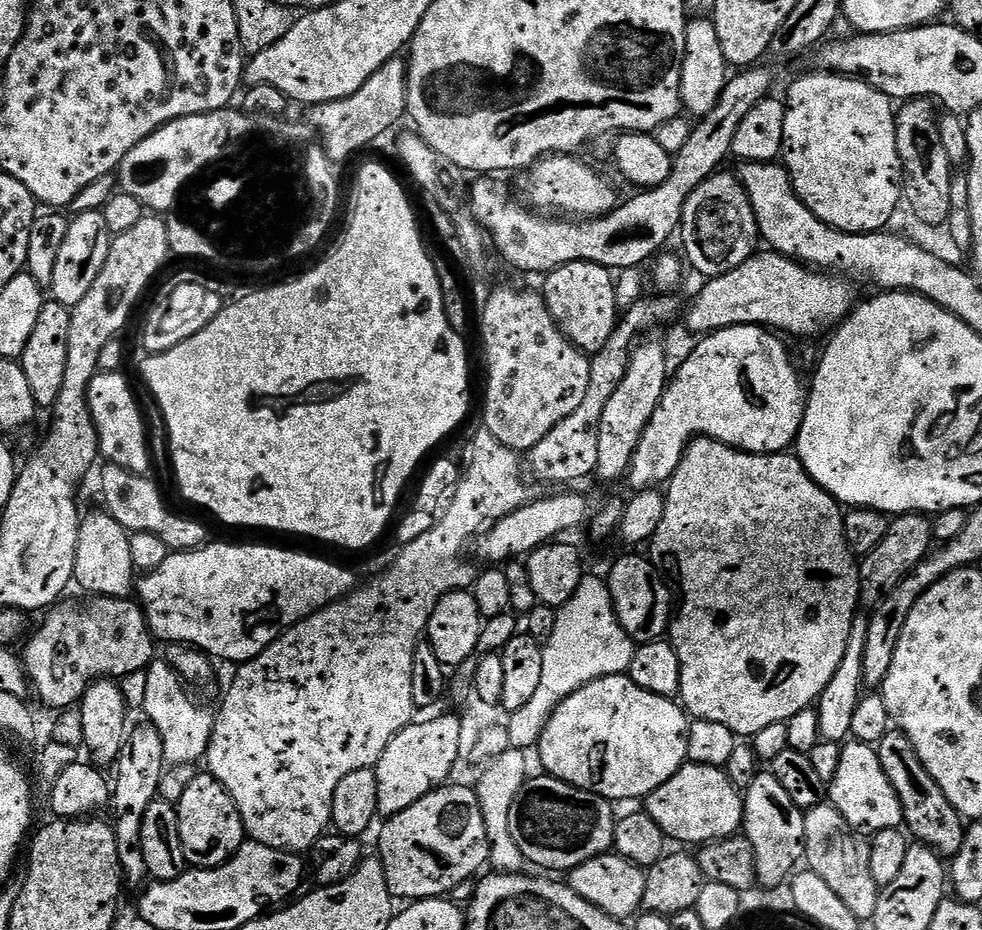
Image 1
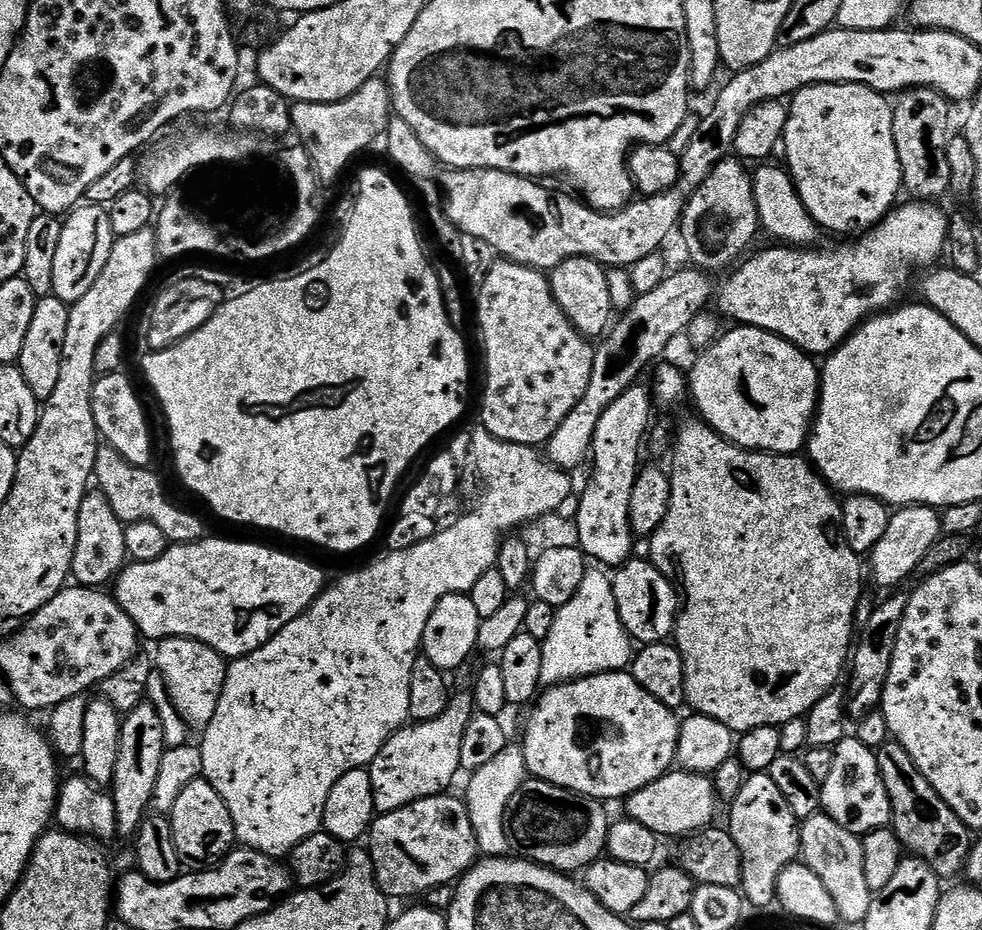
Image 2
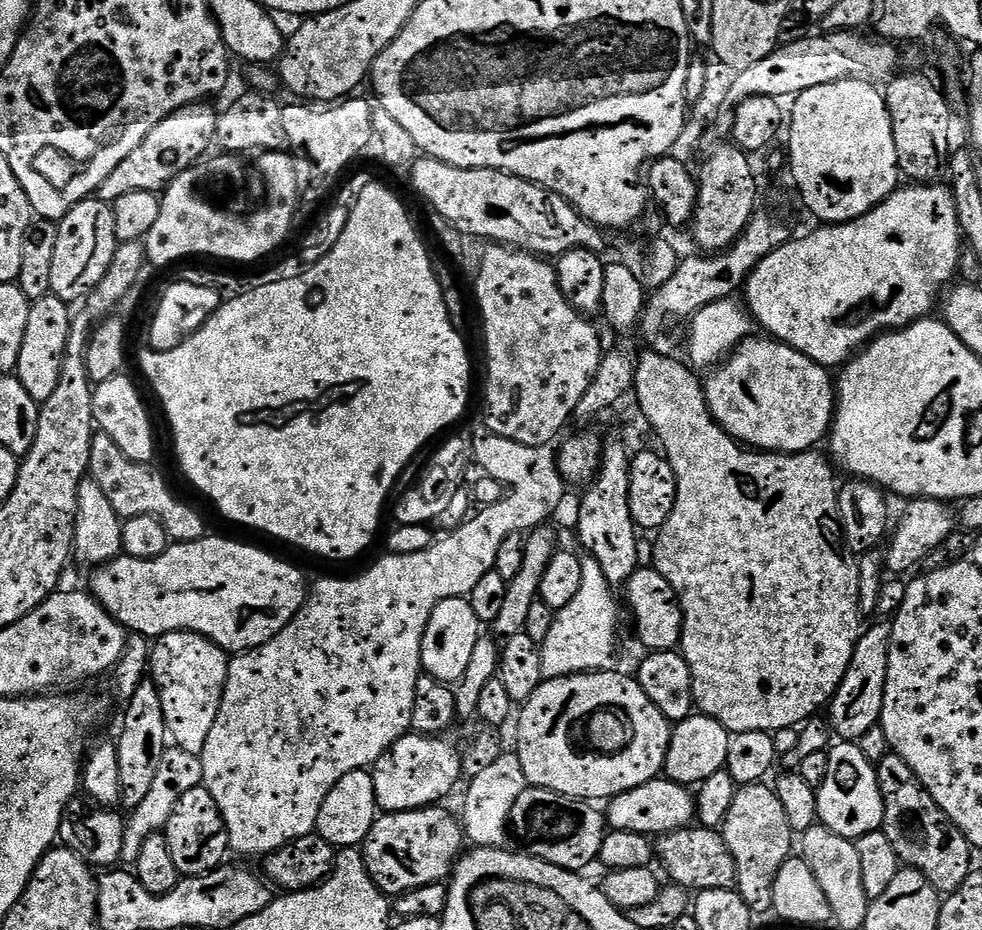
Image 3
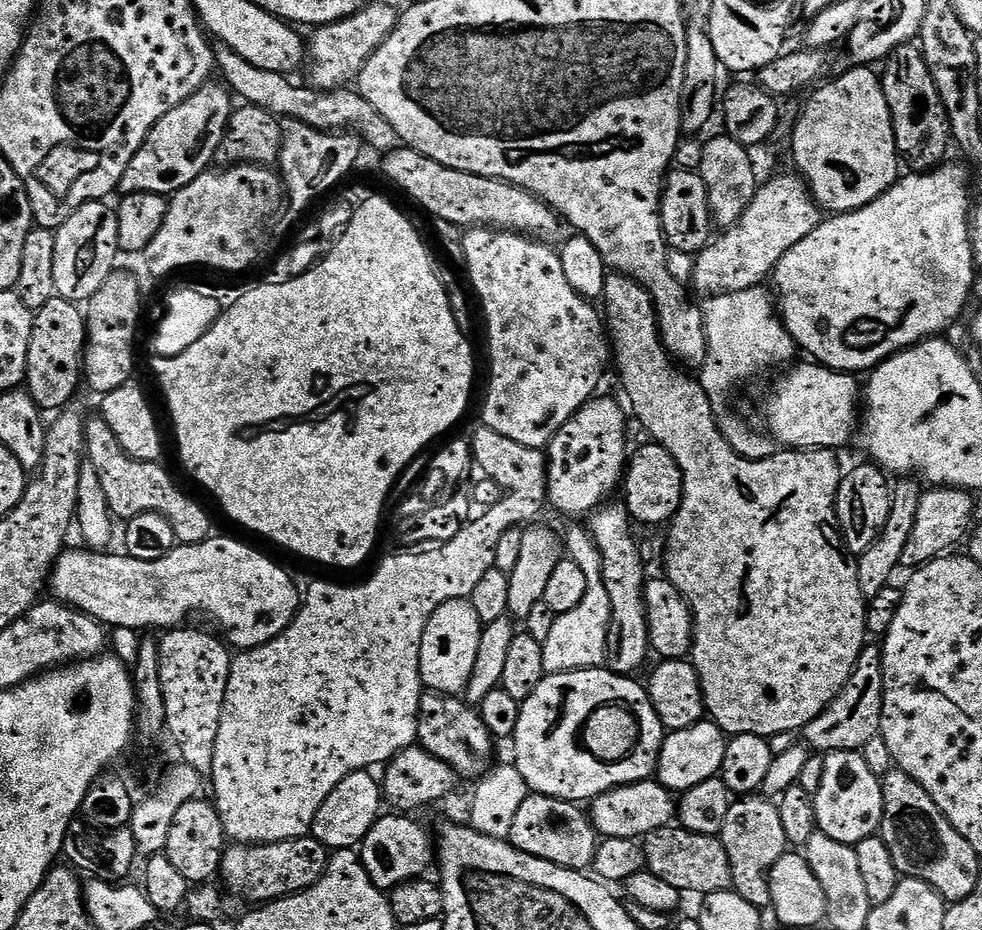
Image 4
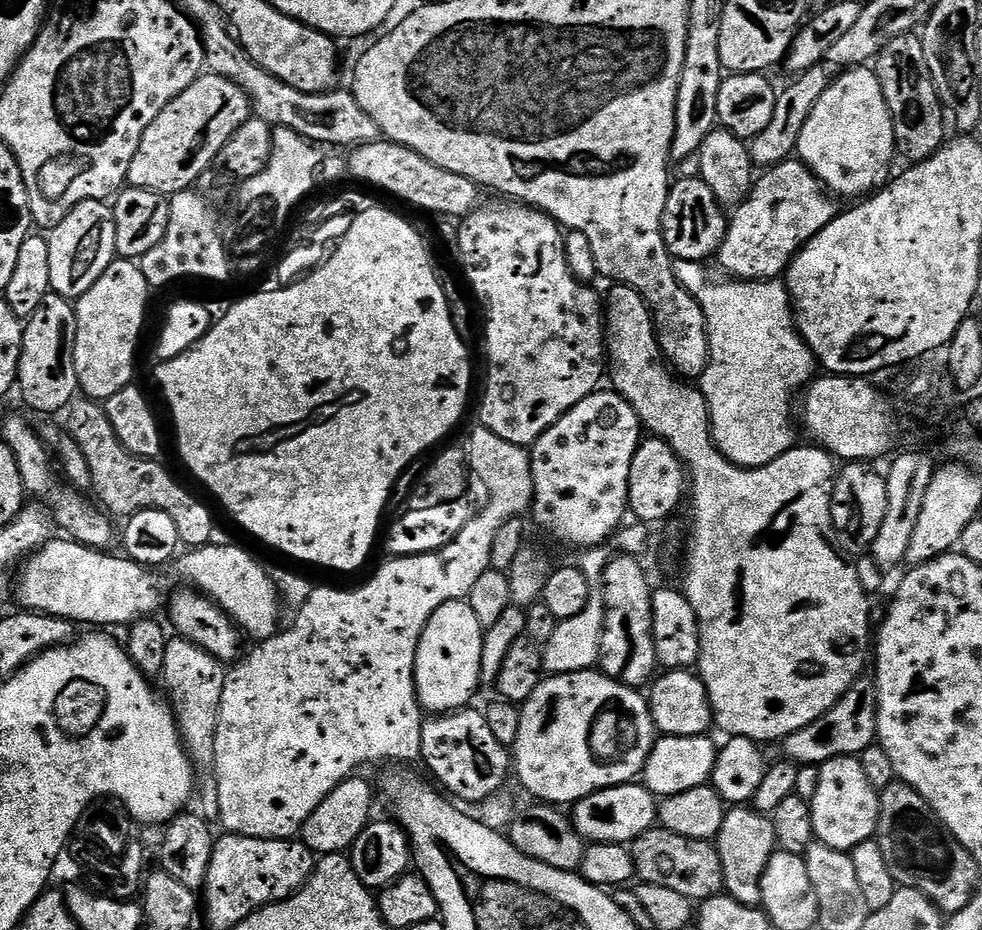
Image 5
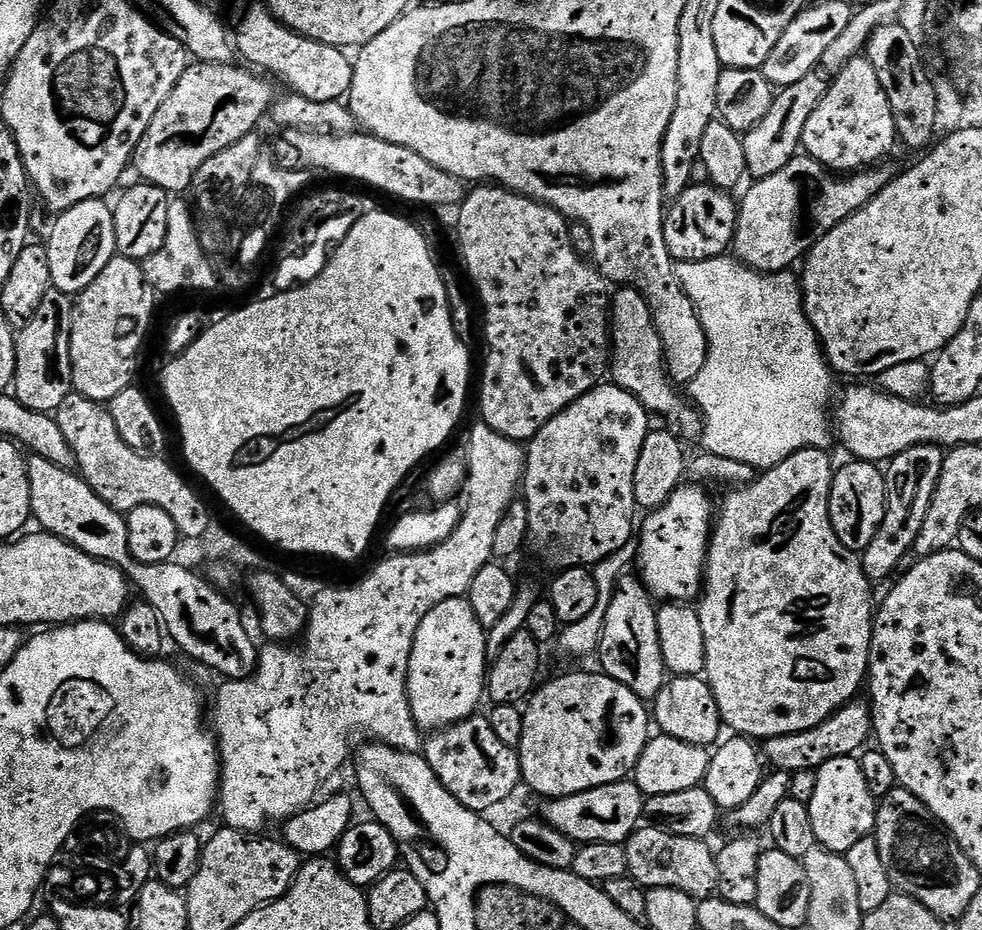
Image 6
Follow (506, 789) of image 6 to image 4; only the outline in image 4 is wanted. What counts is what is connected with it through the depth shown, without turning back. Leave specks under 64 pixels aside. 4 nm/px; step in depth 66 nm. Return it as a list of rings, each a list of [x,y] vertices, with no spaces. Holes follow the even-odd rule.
[[[425,691],[420,697],[416,738],[419,747],[446,762],[446,766],[450,766],[457,777],[464,779],[465,776],[471,782],[476,782],[487,776],[493,767],[494,738],[486,730],[479,711],[459,695]]]

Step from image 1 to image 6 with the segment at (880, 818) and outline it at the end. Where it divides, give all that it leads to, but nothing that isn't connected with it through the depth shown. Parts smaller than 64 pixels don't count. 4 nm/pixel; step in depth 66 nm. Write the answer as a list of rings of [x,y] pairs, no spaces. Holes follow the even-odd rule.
[[[856,756],[830,758],[830,762],[816,769],[814,798],[810,798],[807,805],[817,845],[829,848],[831,852],[848,853],[854,842],[862,842],[862,838],[875,833],[877,803],[877,797],[870,794],[870,786],[866,786],[866,778]]]

